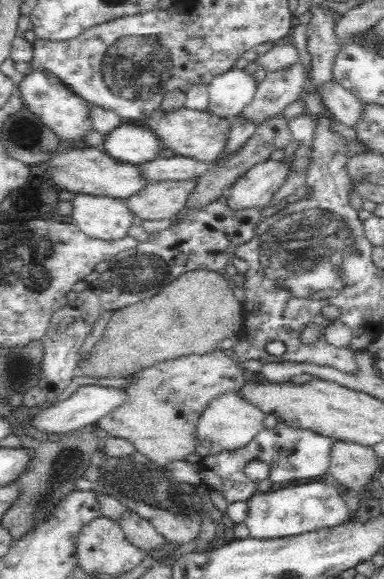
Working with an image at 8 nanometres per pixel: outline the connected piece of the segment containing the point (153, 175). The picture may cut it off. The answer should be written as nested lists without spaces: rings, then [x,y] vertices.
[[[187,156],[173,158],[155,158],[137,166],[148,183],[164,181],[189,181],[197,178],[197,161]]]

